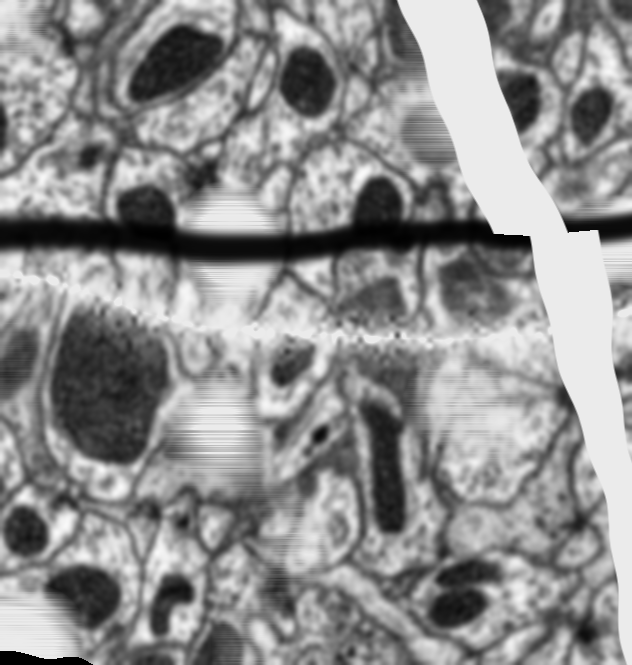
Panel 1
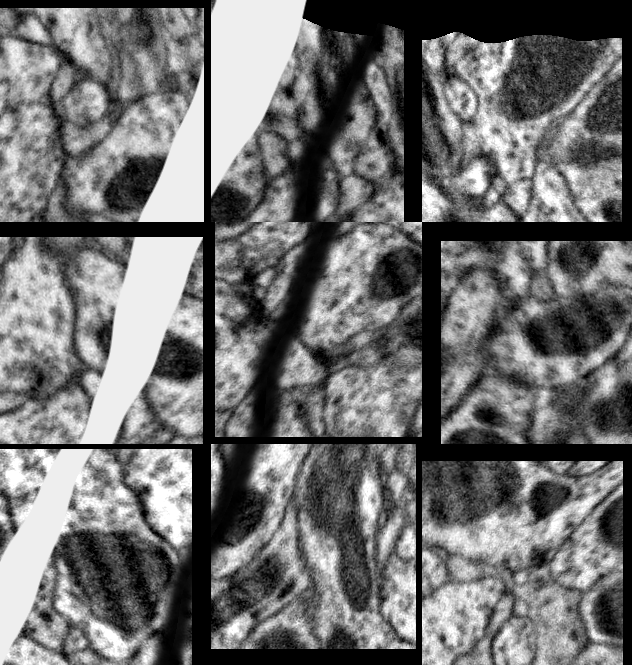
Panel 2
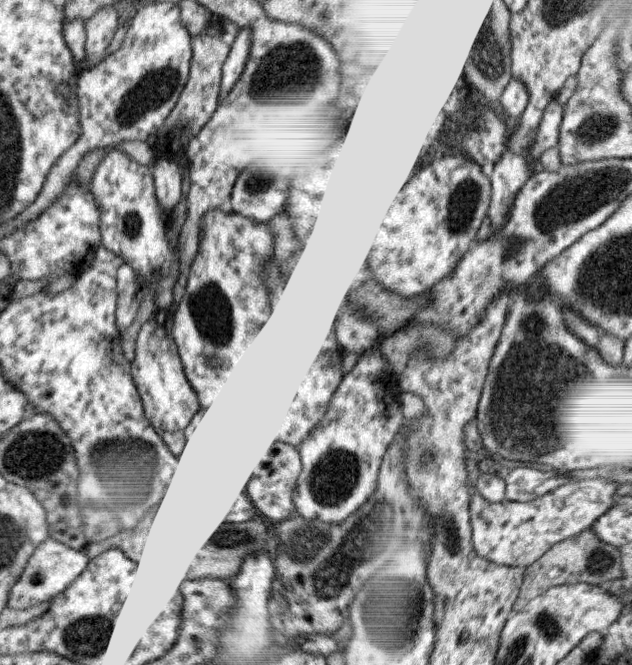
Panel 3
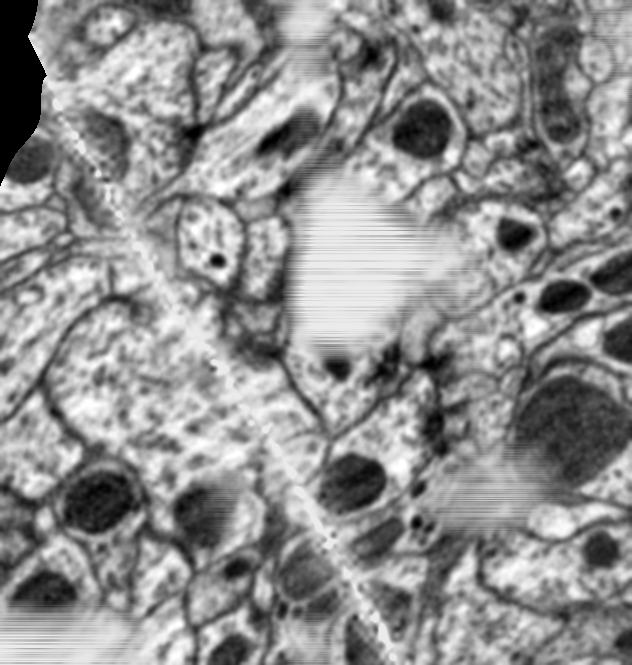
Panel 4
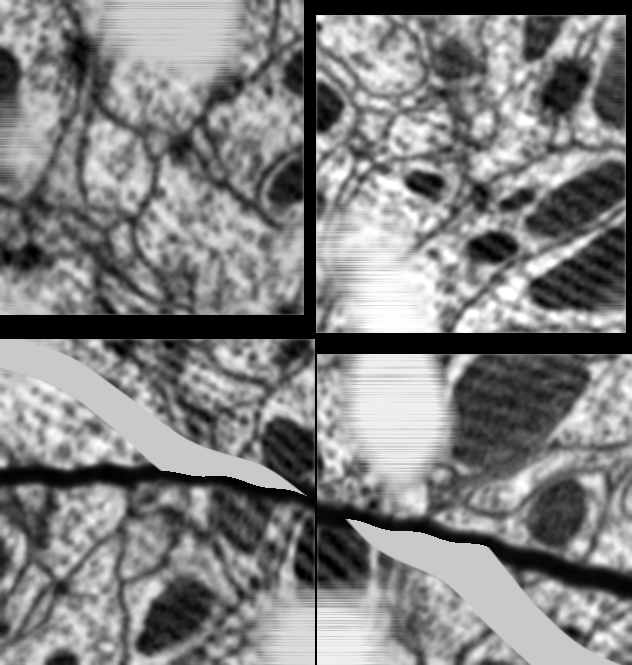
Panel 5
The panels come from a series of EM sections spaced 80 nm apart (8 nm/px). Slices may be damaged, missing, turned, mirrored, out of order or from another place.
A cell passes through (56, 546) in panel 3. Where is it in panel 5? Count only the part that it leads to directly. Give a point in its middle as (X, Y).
(10, 619)

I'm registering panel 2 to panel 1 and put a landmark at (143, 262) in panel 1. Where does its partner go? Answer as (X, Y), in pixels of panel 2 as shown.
(159, 486)

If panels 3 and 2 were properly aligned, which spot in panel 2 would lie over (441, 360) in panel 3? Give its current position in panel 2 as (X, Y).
(363, 392)

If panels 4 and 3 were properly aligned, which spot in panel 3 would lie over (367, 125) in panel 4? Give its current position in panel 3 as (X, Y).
(219, 84)

